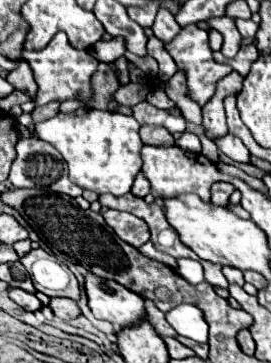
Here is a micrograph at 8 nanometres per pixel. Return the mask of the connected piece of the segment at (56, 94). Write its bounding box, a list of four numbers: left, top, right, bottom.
[25,33,99,107]

